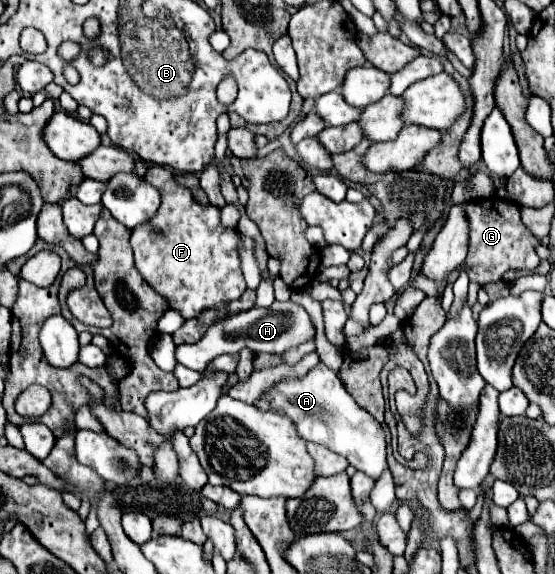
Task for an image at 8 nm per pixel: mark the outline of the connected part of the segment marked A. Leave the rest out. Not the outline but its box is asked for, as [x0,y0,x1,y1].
[266,363,388,479]

